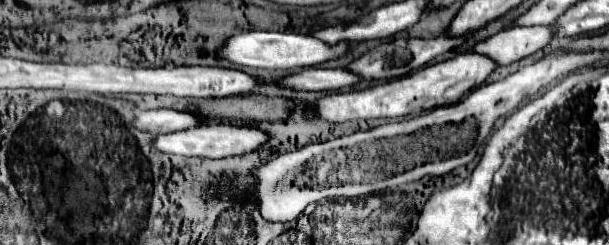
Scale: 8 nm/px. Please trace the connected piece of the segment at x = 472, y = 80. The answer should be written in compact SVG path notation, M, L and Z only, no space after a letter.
M457 53L457 57L429 65L419 69L407 77L393 79L389 83L381 83L369 89L349 91L349 93L335 93L317 101L317 115L331 121L343 123L349 119L391 119L391 117L405 117L421 113L423 109L435 109L441 105L457 103L465 93L479 87L497 67L501 67L495 59L481 53Z

